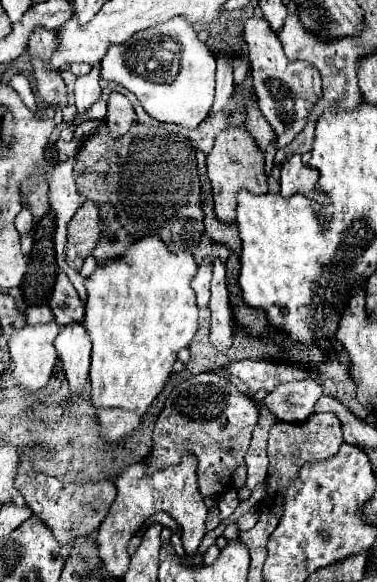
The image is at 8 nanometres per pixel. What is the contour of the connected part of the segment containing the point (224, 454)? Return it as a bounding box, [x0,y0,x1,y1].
[146,372,258,496]

